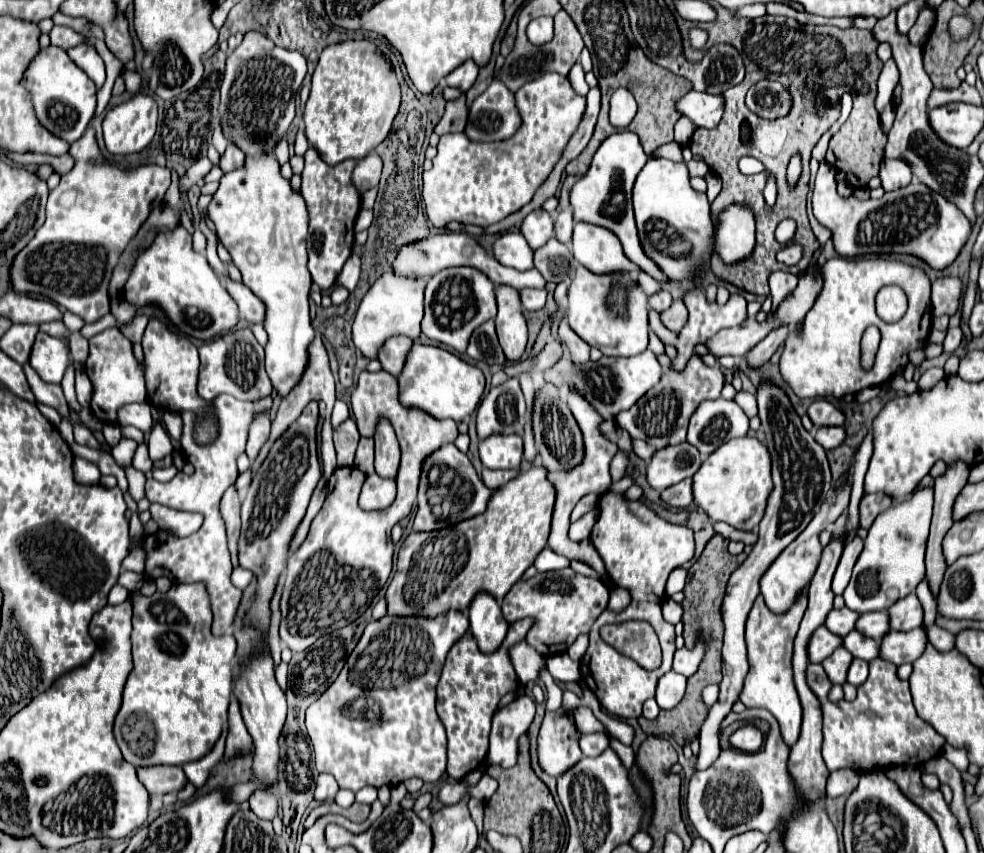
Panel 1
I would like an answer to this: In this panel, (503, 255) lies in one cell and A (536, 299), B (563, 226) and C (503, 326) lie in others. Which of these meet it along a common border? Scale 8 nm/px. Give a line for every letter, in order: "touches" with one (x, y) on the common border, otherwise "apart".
A: apart
B: apart
C: apart

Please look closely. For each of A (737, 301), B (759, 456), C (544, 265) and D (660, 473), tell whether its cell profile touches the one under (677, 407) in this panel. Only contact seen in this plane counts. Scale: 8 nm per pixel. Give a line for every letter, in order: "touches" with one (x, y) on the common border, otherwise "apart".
A: touches (685, 365)
B: apart
C: apart
D: touches (670, 445)

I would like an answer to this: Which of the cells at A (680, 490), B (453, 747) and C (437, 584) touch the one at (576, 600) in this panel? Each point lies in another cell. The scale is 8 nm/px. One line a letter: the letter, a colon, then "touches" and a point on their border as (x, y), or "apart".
A: apart
B: touches (531, 625)
C: touches (508, 590)

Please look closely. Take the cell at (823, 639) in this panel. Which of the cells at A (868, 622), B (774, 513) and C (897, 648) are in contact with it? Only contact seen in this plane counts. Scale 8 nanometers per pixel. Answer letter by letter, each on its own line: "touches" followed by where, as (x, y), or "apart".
A: apart
B: apart
C: apart

